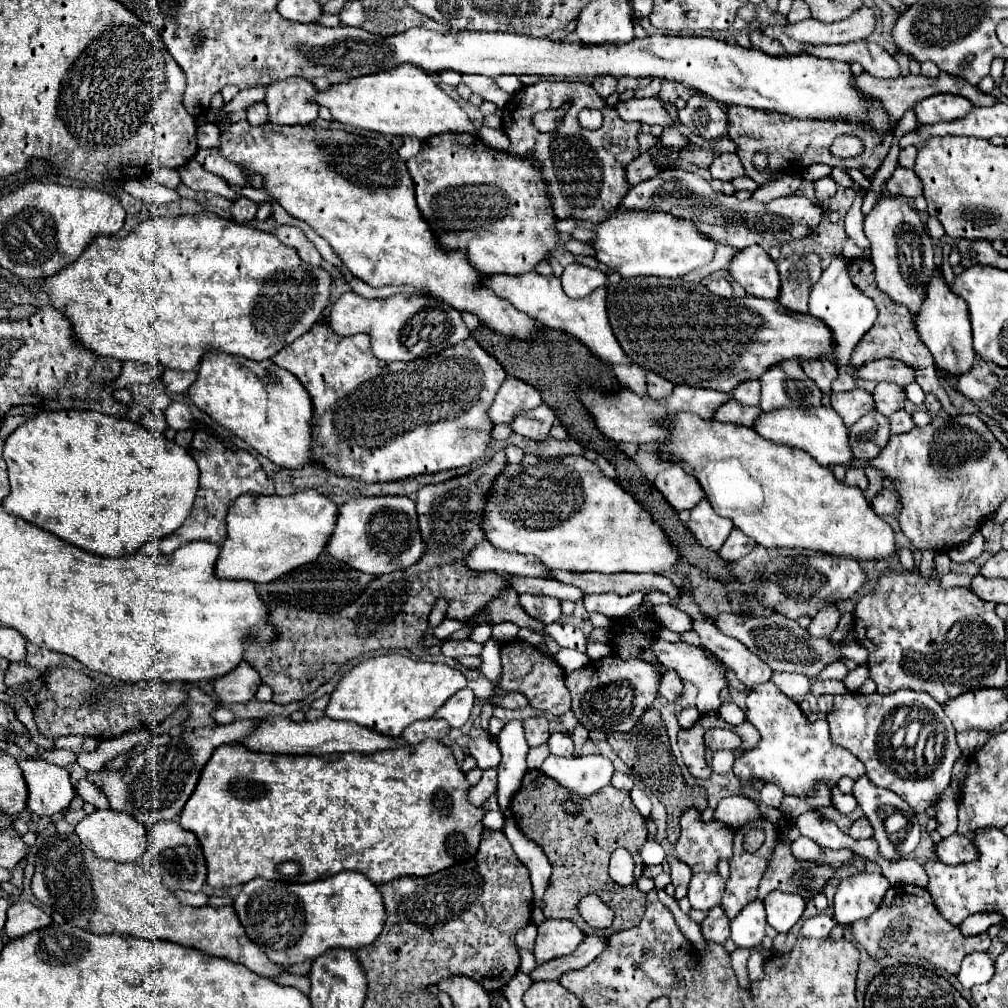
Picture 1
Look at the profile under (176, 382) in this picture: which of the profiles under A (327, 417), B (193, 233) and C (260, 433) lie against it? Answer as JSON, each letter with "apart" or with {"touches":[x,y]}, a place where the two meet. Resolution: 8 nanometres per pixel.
{"A":"apart","B":{"touches":[179,369]},"C":{"touches":[193,381]}}

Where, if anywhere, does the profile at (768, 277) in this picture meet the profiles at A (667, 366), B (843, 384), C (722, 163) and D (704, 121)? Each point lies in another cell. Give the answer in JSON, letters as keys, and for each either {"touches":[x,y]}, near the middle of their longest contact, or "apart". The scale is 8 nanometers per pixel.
{"A":{"touches":[762,298]},"B":"apart","C":"apart","D":"apart"}

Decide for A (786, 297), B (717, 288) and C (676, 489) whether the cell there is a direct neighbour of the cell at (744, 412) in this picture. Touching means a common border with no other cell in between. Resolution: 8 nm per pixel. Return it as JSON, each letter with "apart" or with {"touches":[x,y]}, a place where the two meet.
{"A":"apart","B":"apart","C":"apart"}

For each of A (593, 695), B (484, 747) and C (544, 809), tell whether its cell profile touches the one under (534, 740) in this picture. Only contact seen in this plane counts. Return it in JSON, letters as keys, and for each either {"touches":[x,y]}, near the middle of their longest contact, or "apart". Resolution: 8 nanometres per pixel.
{"A":"apart","B":"apart","C":"apart"}

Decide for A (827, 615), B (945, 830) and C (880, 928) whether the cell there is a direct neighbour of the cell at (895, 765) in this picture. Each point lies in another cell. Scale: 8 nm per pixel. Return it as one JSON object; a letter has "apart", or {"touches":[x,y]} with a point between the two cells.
{"A":"apart","B":{"touches":[940,794]},"C":"apart"}

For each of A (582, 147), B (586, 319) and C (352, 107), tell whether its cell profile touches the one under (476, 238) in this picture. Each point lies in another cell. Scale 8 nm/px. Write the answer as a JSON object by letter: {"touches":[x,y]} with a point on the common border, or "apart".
{"A":{"touches":[543,178]},"B":{"touches":[511,273]},"C":{"touches":[449,132]}}

